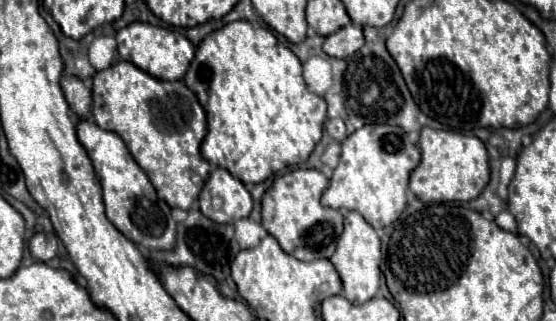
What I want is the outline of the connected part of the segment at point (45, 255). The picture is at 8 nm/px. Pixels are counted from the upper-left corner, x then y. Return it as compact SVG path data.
M35 233L29 241L29 251L37 261L49 261L57 255L57 235L55 233Z

